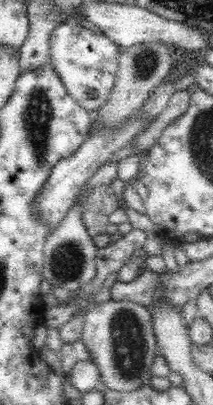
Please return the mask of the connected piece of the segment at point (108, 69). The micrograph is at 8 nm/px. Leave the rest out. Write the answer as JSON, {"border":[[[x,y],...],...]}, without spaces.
{"border":[[[60,23],[49,40],[51,63],[68,94],[89,112],[100,108],[110,98],[119,65],[119,48],[113,40],[79,24]]]}

